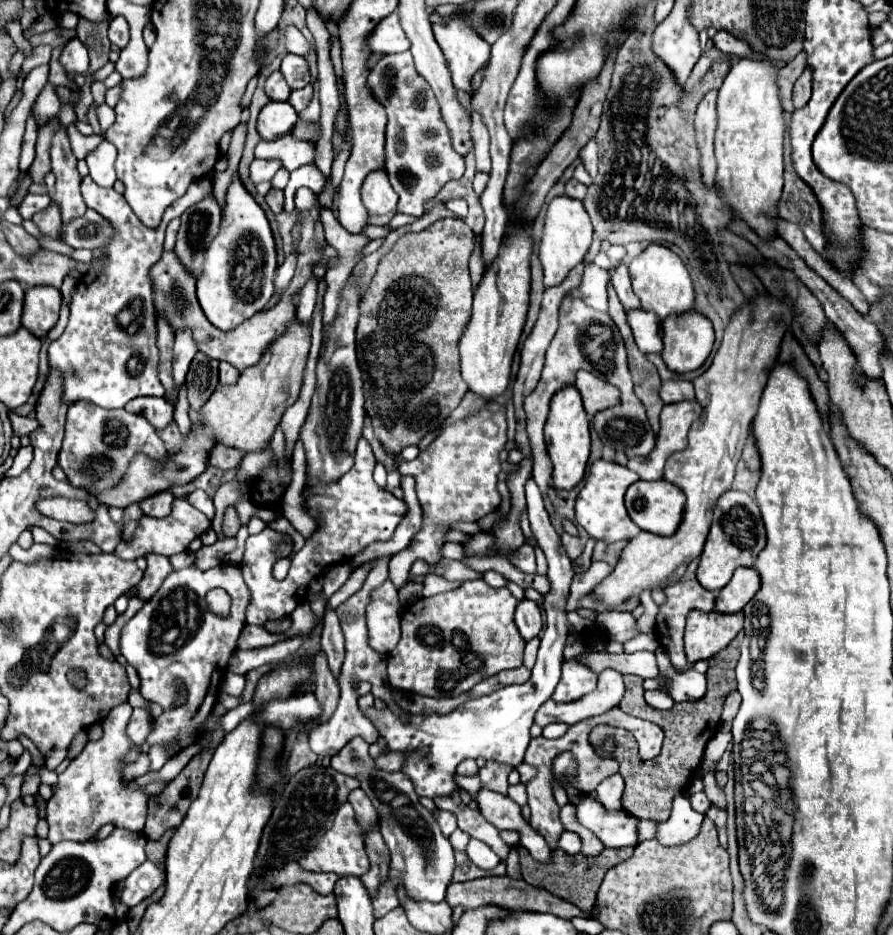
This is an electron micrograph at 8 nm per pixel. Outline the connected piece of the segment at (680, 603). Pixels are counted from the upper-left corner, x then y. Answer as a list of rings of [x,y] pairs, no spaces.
[[[693,559],[693,561],[689,563],[685,575],[683,575],[677,583],[673,583],[673,585],[669,585],[669,587],[663,587],[663,593],[665,593],[667,599],[665,599],[665,603],[659,607],[659,613],[657,613],[657,619],[655,619],[655,635],[657,635],[659,643],[661,643],[661,647],[665,647],[665,651],[669,653],[671,663],[673,663],[675,667],[689,667],[687,657],[685,657],[685,651],[683,651],[683,631],[685,631],[685,617],[687,617],[687,613],[693,611],[693,609],[699,609],[699,611],[709,613],[709,611],[713,611],[713,607],[715,607],[715,595],[713,595],[711,591],[703,589],[703,587],[699,585],[697,577],[695,577],[697,565],[699,565],[699,559]]]

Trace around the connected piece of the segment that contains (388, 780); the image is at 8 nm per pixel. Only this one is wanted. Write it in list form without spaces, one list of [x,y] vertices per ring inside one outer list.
[[[361,737],[349,741],[339,751],[339,755],[331,759],[331,767],[345,775],[357,777],[361,783],[361,789],[367,793],[367,797],[371,799],[371,803],[379,815],[381,835],[391,853],[387,881],[371,897],[373,915],[375,915],[375,919],[381,919],[385,913],[389,913],[391,909],[401,905],[399,895],[397,895],[399,887],[403,887],[405,895],[413,901],[431,901],[431,903],[443,901],[445,891],[447,891],[453,871],[455,871],[455,857],[453,857],[453,847],[451,847],[449,839],[445,839],[441,835],[441,829],[439,829],[435,817],[431,815],[431,811],[427,811],[419,803],[419,797],[417,797],[409,777],[405,777],[405,773],[401,773],[401,771],[387,773],[387,771],[377,769],[375,761],[369,757],[367,749],[369,749],[369,743],[365,743],[365,739],[361,739]]]

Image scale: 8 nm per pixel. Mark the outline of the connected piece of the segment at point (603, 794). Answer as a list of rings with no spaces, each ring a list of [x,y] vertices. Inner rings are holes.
[[[611,775],[603,779],[597,787],[597,801],[607,809],[607,811],[623,811],[621,795],[623,795],[623,777],[621,775]]]

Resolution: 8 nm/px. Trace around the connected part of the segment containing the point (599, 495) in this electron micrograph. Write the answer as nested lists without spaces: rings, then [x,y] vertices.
[[[595,461],[591,465],[589,477],[585,481],[585,487],[577,495],[575,503],[575,513],[577,513],[577,525],[581,525],[593,539],[613,543],[621,539],[633,539],[639,535],[639,527],[633,525],[631,517],[627,515],[627,509],[623,505],[623,495],[631,483],[639,481],[637,473],[629,471],[627,467],[621,467],[611,461]]]

